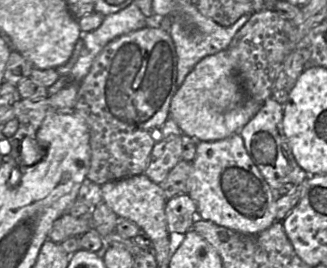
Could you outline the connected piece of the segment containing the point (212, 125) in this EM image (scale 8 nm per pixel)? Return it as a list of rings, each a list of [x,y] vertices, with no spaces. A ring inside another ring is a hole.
[[[225,49],[196,64],[172,98],[169,117],[175,120],[184,135],[197,141],[215,141],[239,133],[260,108],[245,95],[229,51]]]

